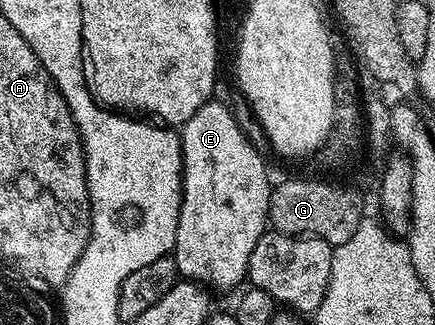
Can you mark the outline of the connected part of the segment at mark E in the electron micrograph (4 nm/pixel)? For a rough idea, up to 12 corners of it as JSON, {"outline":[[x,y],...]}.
{"outline":[[234,114],[181,125],[182,279],[227,292],[268,231],[273,180]]}

